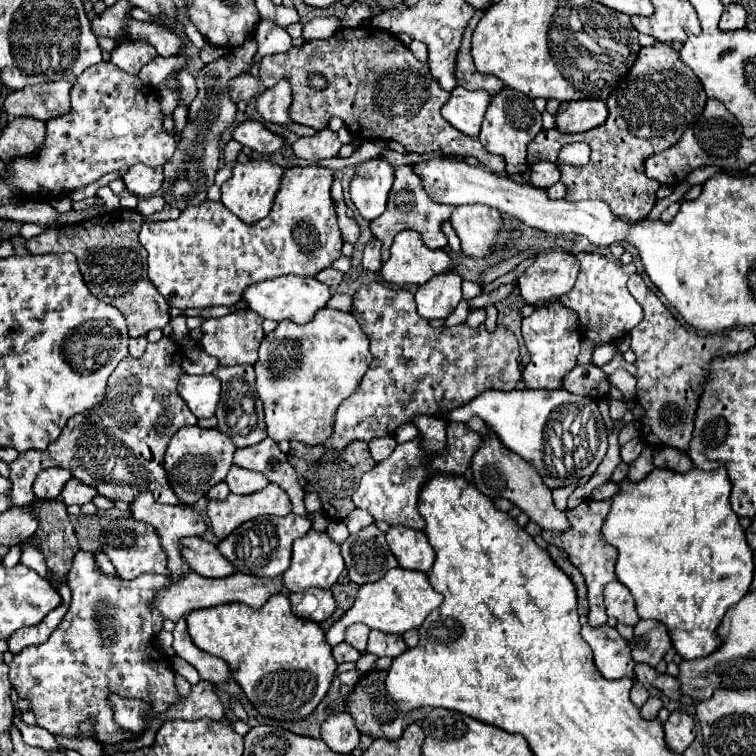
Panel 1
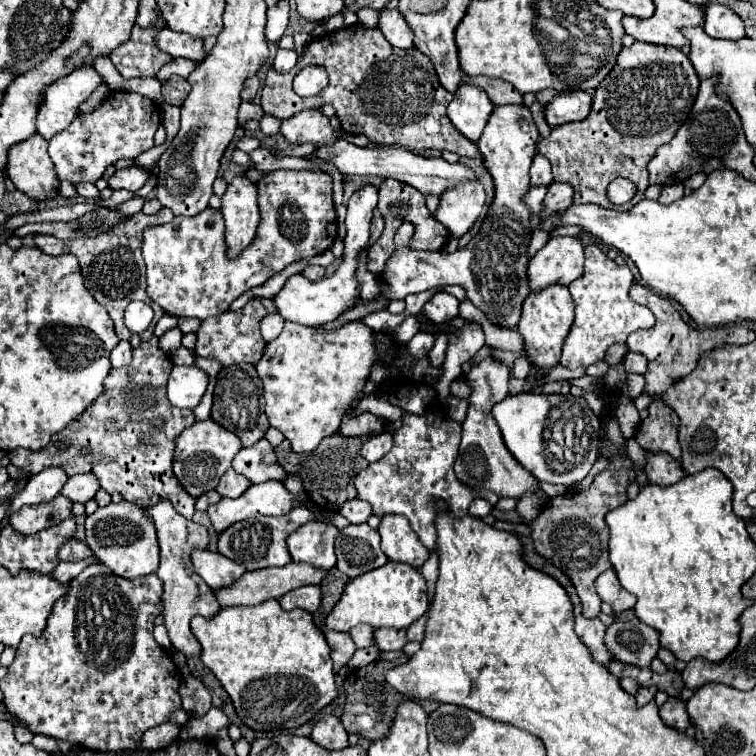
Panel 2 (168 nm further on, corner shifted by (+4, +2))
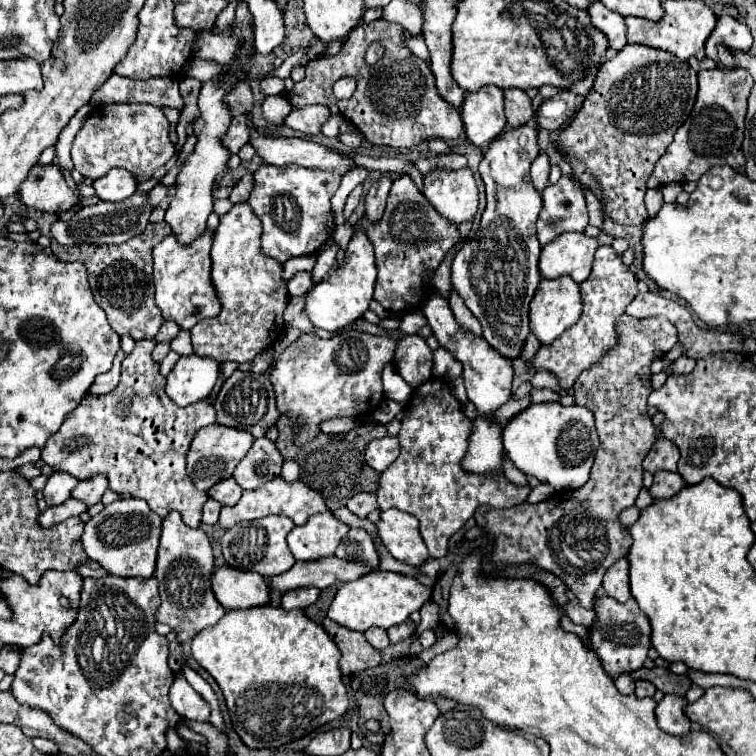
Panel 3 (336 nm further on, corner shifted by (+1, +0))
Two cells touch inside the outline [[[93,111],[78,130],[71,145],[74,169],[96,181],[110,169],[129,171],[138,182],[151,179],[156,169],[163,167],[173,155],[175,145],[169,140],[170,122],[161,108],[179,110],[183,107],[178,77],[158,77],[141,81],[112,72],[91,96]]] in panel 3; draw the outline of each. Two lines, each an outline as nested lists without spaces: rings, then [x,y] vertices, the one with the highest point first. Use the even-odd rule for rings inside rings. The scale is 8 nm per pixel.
[[[112,72],[91,96],[93,108],[108,104],[149,103],[159,108],[183,107],[178,77],[158,77],[141,81]]]
[[[149,103],[108,104],[93,108],[71,145],[74,169],[92,181],[101,179],[114,168],[126,169],[138,182],[151,179],[154,171],[163,167],[177,152],[168,137],[170,124],[161,108]]]

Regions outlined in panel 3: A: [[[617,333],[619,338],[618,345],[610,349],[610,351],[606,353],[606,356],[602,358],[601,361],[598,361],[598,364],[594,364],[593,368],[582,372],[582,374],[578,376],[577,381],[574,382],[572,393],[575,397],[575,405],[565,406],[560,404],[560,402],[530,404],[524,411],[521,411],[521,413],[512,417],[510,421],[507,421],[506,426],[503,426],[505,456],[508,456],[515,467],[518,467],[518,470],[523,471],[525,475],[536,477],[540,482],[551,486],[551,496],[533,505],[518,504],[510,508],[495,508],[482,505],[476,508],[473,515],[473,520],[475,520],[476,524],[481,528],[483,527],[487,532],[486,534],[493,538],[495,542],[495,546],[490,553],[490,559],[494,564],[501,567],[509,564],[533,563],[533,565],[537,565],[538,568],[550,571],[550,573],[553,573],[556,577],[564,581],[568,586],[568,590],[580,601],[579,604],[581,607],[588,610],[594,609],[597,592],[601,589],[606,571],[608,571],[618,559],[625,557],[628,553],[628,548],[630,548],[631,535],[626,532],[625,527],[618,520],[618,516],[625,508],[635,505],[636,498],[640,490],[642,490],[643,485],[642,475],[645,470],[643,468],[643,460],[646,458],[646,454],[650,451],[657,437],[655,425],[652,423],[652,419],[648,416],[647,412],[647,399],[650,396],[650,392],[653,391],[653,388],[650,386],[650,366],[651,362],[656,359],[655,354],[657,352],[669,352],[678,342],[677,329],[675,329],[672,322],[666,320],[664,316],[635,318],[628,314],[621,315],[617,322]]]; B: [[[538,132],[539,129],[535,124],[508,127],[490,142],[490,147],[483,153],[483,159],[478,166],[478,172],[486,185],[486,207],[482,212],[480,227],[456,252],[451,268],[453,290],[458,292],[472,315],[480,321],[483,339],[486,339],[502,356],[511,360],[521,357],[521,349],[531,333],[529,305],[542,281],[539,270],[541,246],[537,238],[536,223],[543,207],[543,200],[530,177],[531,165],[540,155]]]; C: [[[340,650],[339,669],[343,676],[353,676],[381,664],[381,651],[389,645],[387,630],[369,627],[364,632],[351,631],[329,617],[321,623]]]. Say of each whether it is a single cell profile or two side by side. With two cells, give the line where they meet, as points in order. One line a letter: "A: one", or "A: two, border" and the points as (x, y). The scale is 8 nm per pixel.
A: two, border (575, 405), (586, 407), (593, 415), (599, 444), (588, 479), (576, 488), (552, 491)
B: one
C: two, border (363, 632), (363, 636), (380, 652)

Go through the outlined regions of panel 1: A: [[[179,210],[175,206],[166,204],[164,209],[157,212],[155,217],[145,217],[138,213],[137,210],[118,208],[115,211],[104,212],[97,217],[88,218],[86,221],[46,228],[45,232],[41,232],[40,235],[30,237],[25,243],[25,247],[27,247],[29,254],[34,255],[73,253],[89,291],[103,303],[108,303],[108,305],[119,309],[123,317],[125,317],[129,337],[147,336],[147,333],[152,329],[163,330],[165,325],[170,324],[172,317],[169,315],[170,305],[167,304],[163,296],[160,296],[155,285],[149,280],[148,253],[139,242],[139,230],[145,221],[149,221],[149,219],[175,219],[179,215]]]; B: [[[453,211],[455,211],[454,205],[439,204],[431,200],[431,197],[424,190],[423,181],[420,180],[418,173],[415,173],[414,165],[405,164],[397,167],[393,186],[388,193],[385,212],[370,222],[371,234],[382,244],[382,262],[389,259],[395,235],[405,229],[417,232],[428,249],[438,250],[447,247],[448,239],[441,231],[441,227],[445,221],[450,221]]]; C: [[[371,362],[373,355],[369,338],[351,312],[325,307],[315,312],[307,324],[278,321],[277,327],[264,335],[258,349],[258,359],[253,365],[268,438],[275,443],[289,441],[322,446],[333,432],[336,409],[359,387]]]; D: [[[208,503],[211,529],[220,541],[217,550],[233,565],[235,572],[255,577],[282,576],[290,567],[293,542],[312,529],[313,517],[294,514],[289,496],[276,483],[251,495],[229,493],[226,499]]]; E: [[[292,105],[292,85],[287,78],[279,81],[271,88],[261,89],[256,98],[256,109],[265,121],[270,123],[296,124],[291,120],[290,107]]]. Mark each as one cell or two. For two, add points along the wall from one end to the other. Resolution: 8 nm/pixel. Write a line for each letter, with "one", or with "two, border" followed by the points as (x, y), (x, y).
A: one
B: one
C: one
D: two, border (292, 513), (280, 516), (260, 515), (251, 518), (230, 532), (220, 542)
E: one

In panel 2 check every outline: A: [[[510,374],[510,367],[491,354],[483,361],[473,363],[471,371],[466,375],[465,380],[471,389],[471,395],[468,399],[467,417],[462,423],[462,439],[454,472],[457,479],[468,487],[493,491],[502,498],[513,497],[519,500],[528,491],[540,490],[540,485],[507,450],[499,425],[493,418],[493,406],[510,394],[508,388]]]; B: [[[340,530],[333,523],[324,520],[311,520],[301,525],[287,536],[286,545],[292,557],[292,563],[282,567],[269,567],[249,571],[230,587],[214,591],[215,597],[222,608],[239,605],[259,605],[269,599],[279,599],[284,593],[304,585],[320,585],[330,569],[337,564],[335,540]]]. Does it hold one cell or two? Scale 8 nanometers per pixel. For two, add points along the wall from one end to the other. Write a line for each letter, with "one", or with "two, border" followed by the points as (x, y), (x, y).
A: one
B: two, border (292, 562), (310, 563), (319, 569), (328, 571)

